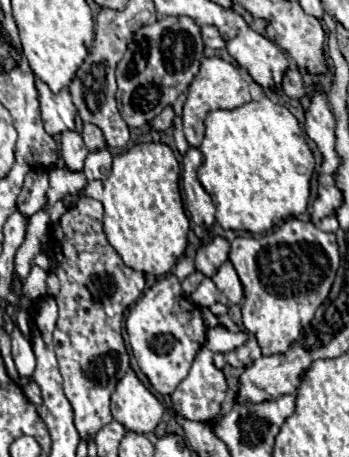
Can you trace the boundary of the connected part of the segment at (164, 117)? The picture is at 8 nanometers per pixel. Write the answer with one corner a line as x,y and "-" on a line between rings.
166,108
158,118
154,118
154,120
150,122
150,128
152,128
152,130
162,130
162,132
166,132
166,130
172,126
172,118
174,118
172,108

